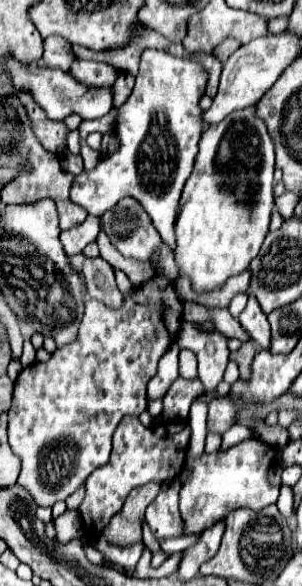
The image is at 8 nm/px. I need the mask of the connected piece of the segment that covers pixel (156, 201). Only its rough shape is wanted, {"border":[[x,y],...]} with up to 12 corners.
{"border":[[147,49],[119,149],[75,177],[99,217],[133,197],[173,249],[207,73]]}

